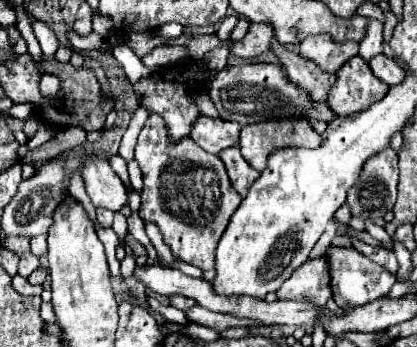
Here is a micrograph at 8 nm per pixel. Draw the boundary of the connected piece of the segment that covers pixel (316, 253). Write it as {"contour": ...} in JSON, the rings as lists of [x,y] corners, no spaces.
{"contour":[[[334,218],[334,220],[330,220],[330,224],[328,224],[324,236],[316,242],[314,250],[310,252],[310,258],[312,258],[312,260],[314,260],[314,258],[320,258],[322,254],[326,254],[326,250],[332,246],[332,240],[334,240],[334,236],[336,236],[336,228],[338,228],[338,220]]]}

